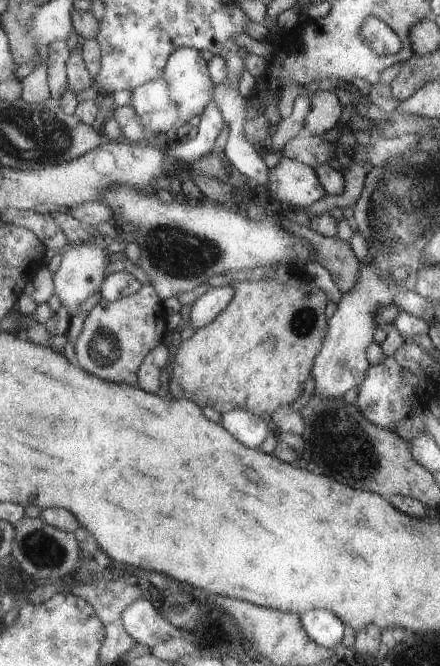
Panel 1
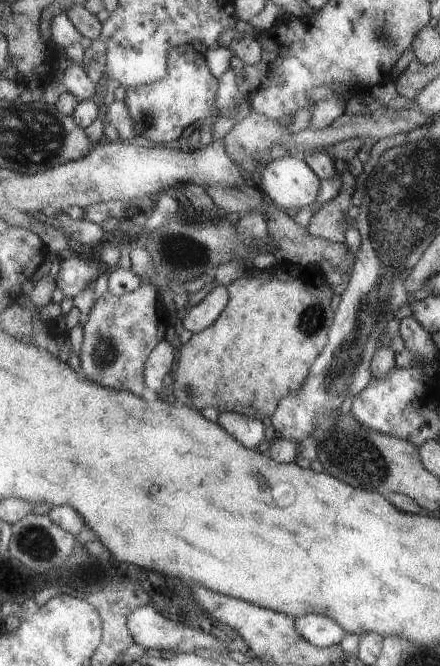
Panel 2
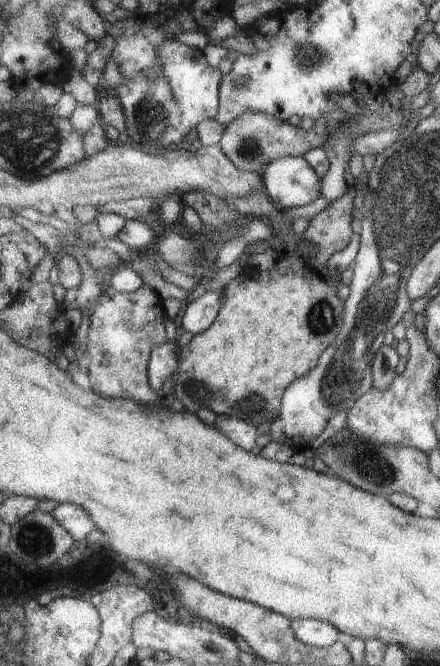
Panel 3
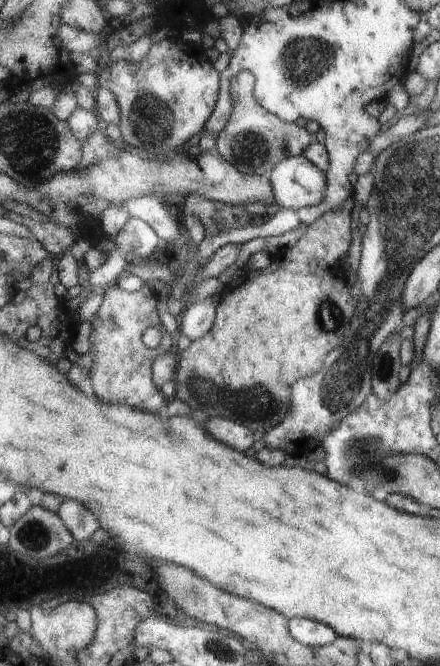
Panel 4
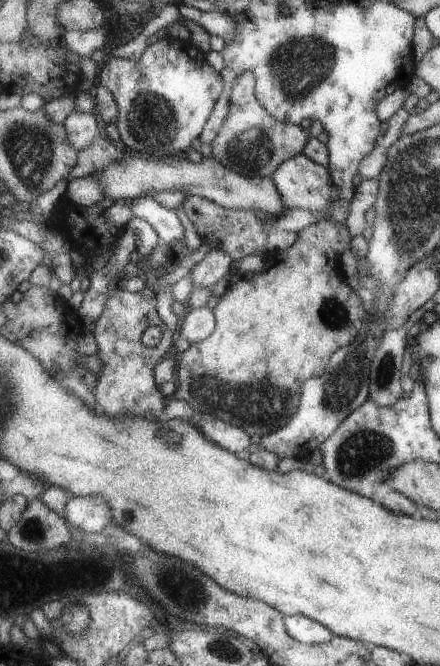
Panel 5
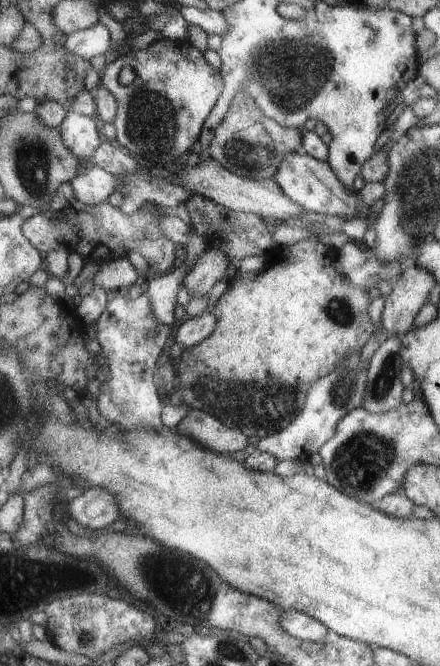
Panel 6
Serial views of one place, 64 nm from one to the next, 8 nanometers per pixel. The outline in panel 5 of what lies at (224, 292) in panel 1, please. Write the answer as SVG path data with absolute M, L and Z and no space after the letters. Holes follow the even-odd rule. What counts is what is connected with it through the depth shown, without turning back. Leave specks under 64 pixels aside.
M211 302L205 308L187 310L179 338L185 338L189 344L197 344L207 340L213 334L213 330L215 330L215 310Z

